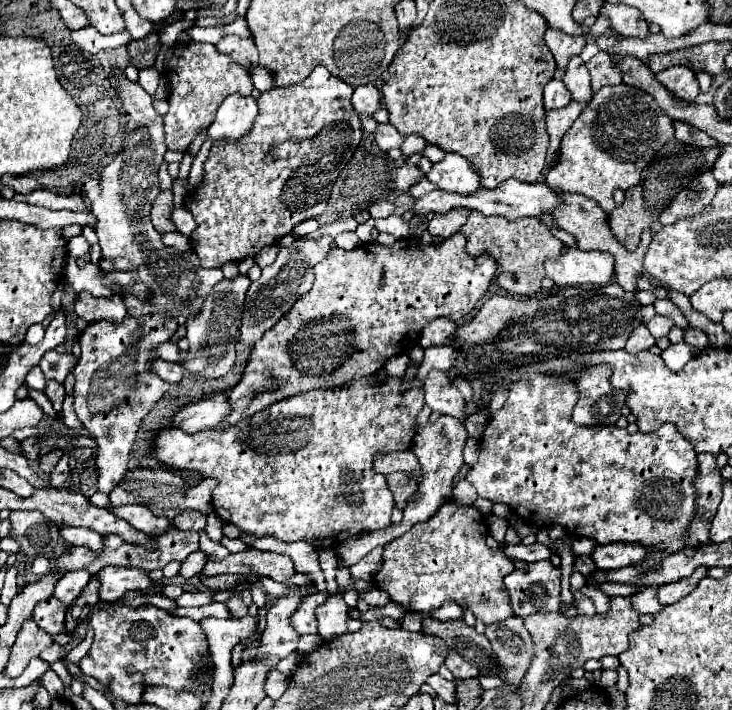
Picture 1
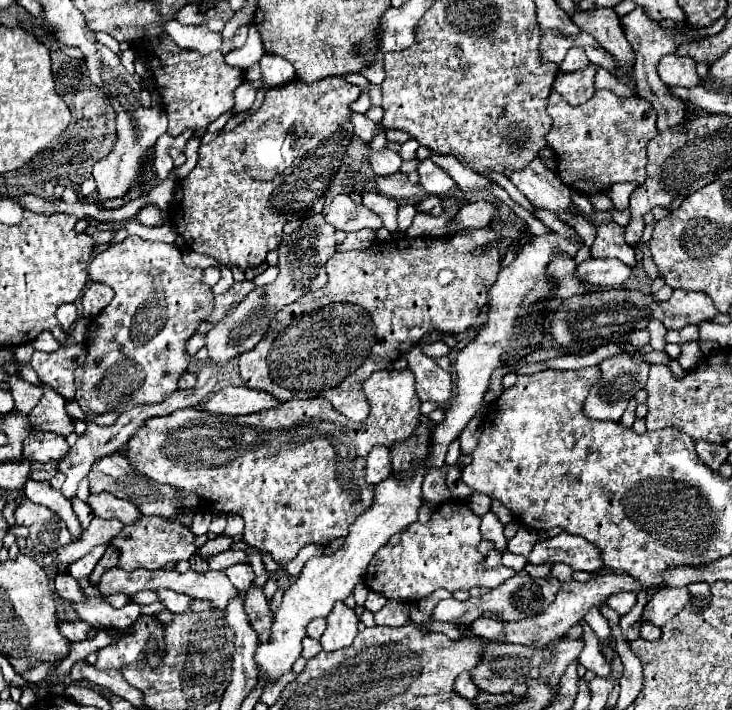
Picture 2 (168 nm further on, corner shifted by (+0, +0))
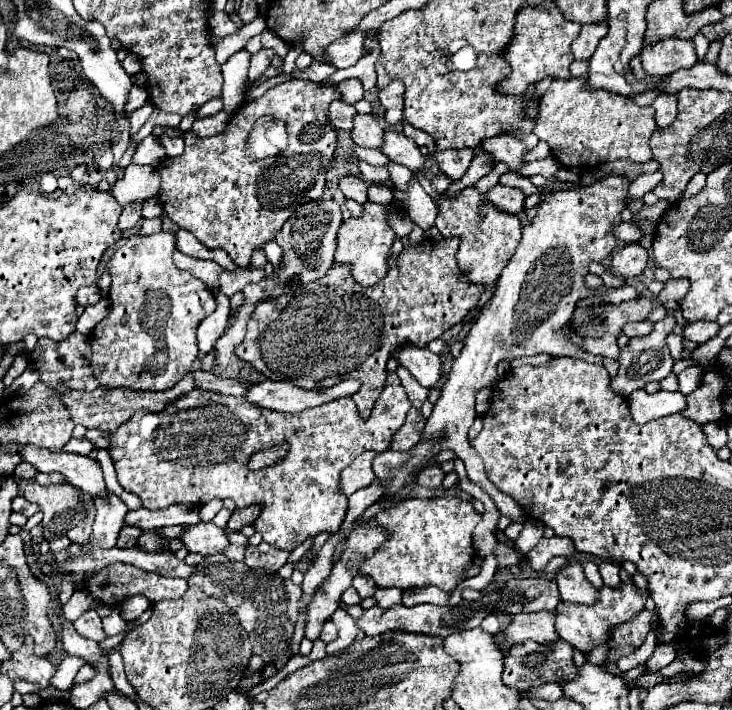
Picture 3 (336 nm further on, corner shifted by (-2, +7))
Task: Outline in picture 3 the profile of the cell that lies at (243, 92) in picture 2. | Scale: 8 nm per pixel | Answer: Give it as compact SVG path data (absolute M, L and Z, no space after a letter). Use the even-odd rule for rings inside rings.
M261 49L259 53L255 53L251 57L251 67L249 67L249 81L251 83L257 83L265 75L273 57L275 57L275 53L271 53L269 49Z

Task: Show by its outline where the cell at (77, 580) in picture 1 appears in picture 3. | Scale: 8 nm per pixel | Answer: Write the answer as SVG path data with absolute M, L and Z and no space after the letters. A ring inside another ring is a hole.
M109 493L107 499L95 497L95 505L97 505L97 515L95 515L95 521L93 521L91 539L85 545L83 555L89 555L93 549L115 547L117 535L123 527L123 517L129 511L127 505L113 493Z

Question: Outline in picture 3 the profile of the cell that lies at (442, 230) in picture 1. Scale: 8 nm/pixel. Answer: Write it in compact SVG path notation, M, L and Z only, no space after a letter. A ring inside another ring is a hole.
M495 185L489 193L487 193L487 201L491 205L495 205L497 209L503 209L505 213L521 213L523 211L523 201L525 201L525 195L519 191L519 189L513 189L513 187L503 187L503 185Z

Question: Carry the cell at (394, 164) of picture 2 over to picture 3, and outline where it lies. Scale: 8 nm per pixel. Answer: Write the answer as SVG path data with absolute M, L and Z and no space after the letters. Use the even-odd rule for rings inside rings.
M357 115L355 117L355 131L353 131L353 141L359 147L369 147L369 149L381 149L383 145L383 127L375 119L375 115Z

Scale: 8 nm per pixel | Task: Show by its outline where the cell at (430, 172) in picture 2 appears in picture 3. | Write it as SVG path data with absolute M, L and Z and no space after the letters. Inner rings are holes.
M387 131L385 133L385 143L381 151L395 163L401 163L409 167L413 173L419 173L425 167L425 157L421 149L403 133L397 131Z

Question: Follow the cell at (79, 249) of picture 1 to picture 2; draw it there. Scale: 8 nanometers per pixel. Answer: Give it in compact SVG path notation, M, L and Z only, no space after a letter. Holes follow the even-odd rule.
M89 226L87 232L97 240L97 244L111 244L111 240L115 236L115 230L99 230L99 228L93 228L93 226Z

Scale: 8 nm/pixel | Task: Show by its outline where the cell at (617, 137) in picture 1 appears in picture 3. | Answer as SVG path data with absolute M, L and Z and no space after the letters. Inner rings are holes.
M583 77L567 81L555 79L541 97L539 119L533 133L547 141L553 157L569 169L591 169L601 163L629 159L635 163L651 161L649 139L657 129L653 109L639 107L629 97L599 91L587 91Z

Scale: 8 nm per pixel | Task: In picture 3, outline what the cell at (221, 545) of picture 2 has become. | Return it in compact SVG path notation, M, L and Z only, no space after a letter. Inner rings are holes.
M251 507L251 509L235 509L233 515L231 515L231 519L229 519L229 523L227 523L227 529L239 531L241 527L251 525L257 515L259 515L259 511L255 507Z

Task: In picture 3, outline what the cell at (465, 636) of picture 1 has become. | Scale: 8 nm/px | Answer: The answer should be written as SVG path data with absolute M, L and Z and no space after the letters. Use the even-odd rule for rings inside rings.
M557 639L553 645L541 645L541 647L539 645L533 647L533 643L531 643L531 647L513 645L511 651L503 659L503 663L505 663L503 681L505 681L505 685L509 685L521 693L525 693L529 687L539 687L549 681L553 681L557 685L565 685L567 681L573 681L579 675L575 663L573 663L573 651L575 651L575 647L563 639Z

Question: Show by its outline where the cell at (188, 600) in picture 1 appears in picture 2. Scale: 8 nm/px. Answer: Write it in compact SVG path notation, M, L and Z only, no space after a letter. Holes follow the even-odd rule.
M157 588L157 598L165 604L165 608L169 612L175 612L175 614L185 612L185 608L191 604L189 596L177 594L177 592L171 592L171 590L165 590L165 588Z

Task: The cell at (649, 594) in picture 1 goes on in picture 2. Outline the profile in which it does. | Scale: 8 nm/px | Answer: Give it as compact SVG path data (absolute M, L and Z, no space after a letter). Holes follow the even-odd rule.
M613 592L613 596L609 596L607 604L609 604L619 616L623 616L623 614L627 614L627 612L633 608L635 600L637 600L637 598L635 598L633 592Z

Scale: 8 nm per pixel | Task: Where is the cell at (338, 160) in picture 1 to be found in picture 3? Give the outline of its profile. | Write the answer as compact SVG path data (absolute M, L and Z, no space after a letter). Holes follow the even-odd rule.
M289 79L239 107L231 115L223 133L215 137L197 137L187 131L183 135L183 155L165 159L159 165L159 201L163 203L165 215L181 229L191 231L207 249L219 247L227 251L239 267L247 267L253 251L263 251L299 205L323 195L327 169L337 149L337 129L327 121L327 109L335 99L341 99L337 85L321 86L307 79Z

